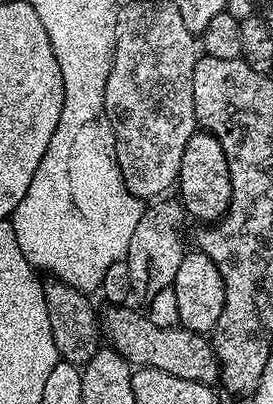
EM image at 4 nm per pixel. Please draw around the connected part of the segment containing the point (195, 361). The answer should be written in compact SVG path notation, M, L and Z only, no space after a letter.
M109 308L105 316L103 312L99 323L108 347L128 360L130 365L137 368L167 370L167 374L175 374L175 378L187 378L200 384L213 386L218 383L221 367L208 335L192 332L180 326L160 328L149 320L144 311L132 312L129 308Z

